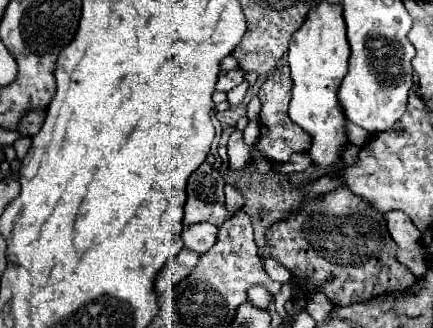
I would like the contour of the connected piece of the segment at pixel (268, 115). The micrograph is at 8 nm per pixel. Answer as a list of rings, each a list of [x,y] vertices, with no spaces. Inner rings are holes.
[[[288,65],[274,69],[274,73],[262,83],[258,91],[258,97],[262,101],[262,111],[260,111],[260,137],[256,141],[256,149],[260,149],[260,153],[264,153],[268,161],[284,163],[294,153],[306,153],[312,143],[312,137],[302,127],[298,127],[286,113],[290,103],[290,91],[292,91],[292,77]]]

